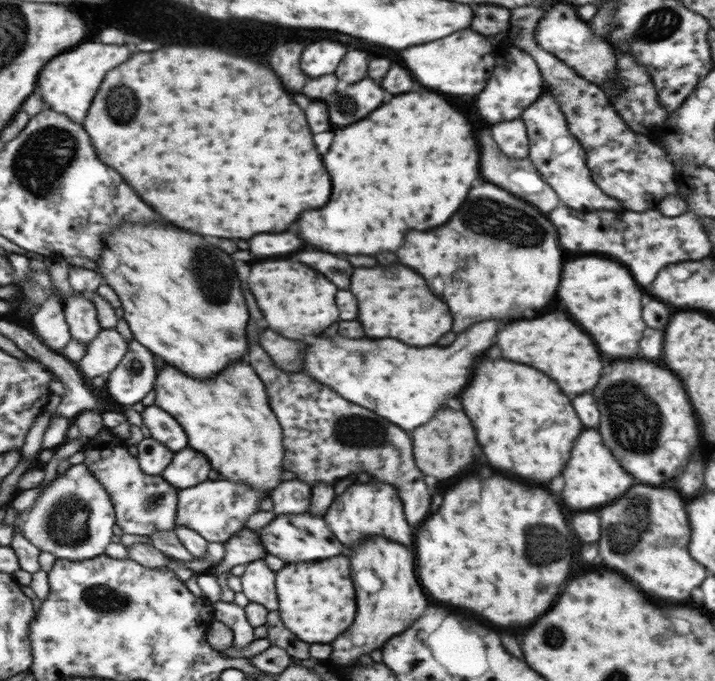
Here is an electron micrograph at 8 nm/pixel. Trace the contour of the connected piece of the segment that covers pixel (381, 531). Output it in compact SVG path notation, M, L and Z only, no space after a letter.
M360 477L355 484L357 486L349 486L341 496L337 496L324 513L327 526L335 530L335 538L339 538L339 542L343 542L343 546L347 548L357 546L351 542L361 542L363 536L383 536L395 542L403 542L403 546L409 546L413 542L413 532L406 522L405 512L401 512L402 502L395 487L375 481L375 478Z

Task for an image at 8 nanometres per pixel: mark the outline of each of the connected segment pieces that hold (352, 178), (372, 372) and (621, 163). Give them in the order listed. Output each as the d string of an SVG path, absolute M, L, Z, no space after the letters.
M427 90L393 96L371 118L363 118L363 122L355 122L355 126L335 130L333 134L323 162L327 162L327 172L331 174L331 182L335 182L335 194L331 194L327 206L309 210L299 218L299 238L321 252L335 256L395 252L403 244L401 240L407 230L427 230L447 222L465 200L469 184L479 176L479 156L469 122L441 96Z
M487 320L471 326L471 330L459 332L457 338L453 340L451 346L439 348L439 346L425 346L425 348L415 348L401 344L399 340L393 338L383 338L383 340L349 340L341 336L333 338L321 338L321 336L311 336L303 338L301 342L305 344L305 366L303 370L311 374L317 382L329 386L337 394L343 394L349 402L355 402L359 406L367 406L367 410L375 411L381 418L386 418L394 425L403 427L403 430L412 431L429 422L433 414L441 408L447 406L449 398L455 398L461 392L461 386L465 388L467 382L471 380L473 364L479 356L485 354L485 350L491 346L493 336L495 336L495 324L497 320Z
M535 6L513 8L509 30L513 46L519 46L519 50L525 51L537 62L538 70L543 70L543 82L547 82L547 88L551 90L549 93L557 99L570 133L585 149L586 166L591 168L591 174L595 174L595 182L599 182L599 186L603 186L611 198L618 199L623 204L623 210L643 212L655 209L667 194L675 194L679 185L674 165L666 151L646 135L631 130L602 88L583 79L562 59L538 46L533 38L541 14L543 8Z

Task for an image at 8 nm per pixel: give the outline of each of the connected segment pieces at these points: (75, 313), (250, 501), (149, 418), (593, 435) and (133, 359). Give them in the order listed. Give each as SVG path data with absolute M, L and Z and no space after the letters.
M73 294L64 302L64 311L72 338L77 338L85 346L91 344L99 336L99 332L104 329L99 322L95 302L85 298L85 294Z
M217 480L215 482L203 482L195 487L187 487L178 492L178 519L176 527L189 527L197 530L209 542L224 543L230 540L235 533L243 529L245 520L255 512L259 512L257 502L265 498L267 494L261 494L253 488L247 488L237 482L229 480Z
M156 404L149 405L140 414L143 423L149 427L151 437L170 447L171 450L177 453L190 446L187 444L187 432L183 430L183 426L179 426L179 422L163 408L159 408Z
M583 430L583 438L575 442L575 450L571 450L571 462L567 462L567 470L563 470L563 502L575 510L601 508L611 504L633 486L633 478L621 470L621 466L613 460L609 450L601 444L597 430Z
M132 337L125 358L110 372L107 380L109 393L120 404L120 408L137 404L149 392L155 391L155 382L159 374L155 355Z

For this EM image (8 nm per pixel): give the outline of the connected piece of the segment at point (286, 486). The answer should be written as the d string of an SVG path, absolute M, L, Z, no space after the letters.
M283 482L271 494L273 514L301 514L307 512L311 500L311 488L305 482Z

